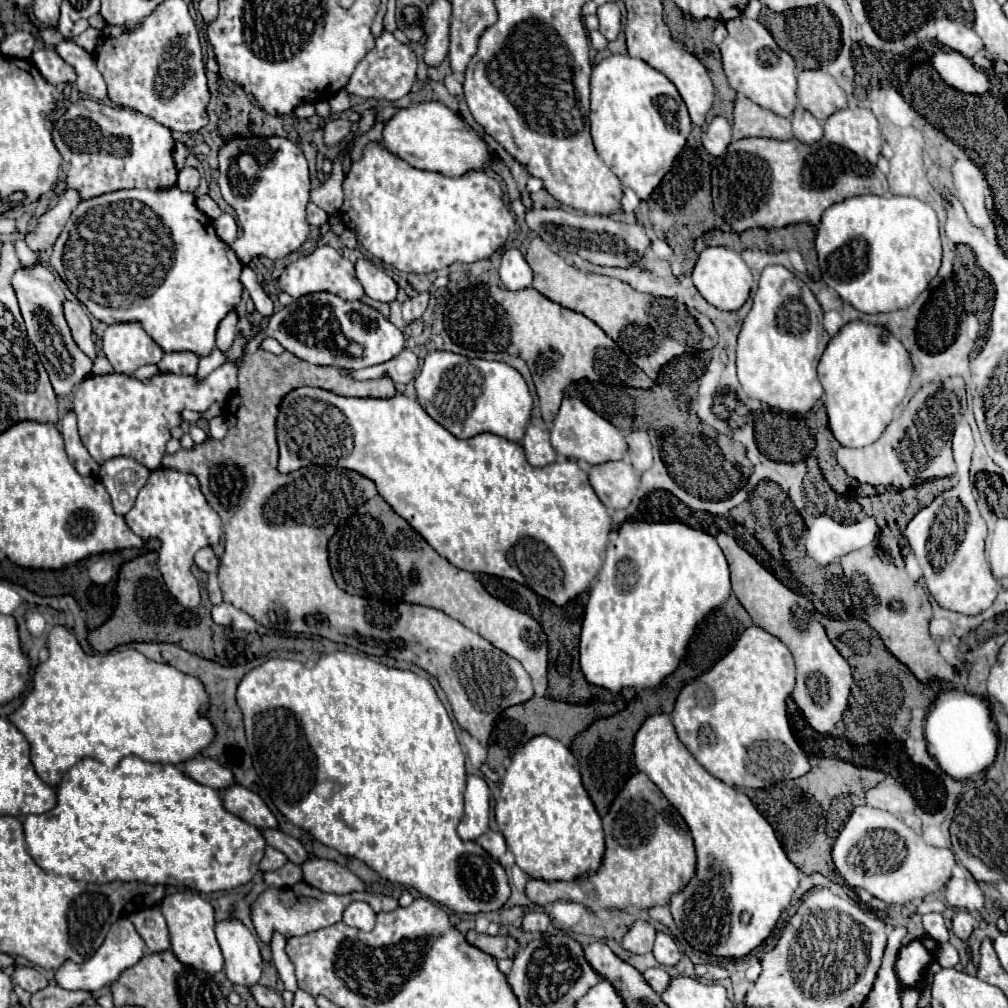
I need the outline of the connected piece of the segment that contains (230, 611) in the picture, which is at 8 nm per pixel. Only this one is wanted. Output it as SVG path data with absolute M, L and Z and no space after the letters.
M229 603L215 605L211 611L211 617L217 625L223 625L223 627L233 627L233 629L247 631L247 633L253 633L257 629L255 619L251 619L247 613L239 611L237 607L233 607Z

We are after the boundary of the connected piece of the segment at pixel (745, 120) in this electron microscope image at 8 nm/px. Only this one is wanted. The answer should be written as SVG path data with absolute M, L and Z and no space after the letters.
M739 95L735 101L733 139L745 139L745 137L769 137L777 141L789 141L793 137L791 121L771 111L763 111L763 107Z

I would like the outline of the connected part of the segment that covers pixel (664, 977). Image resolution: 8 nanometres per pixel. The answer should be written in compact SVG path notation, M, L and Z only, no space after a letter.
M647 969L645 973L643 973L643 977L645 977L645 981L653 987L653 991L655 993L663 993L667 987L669 987L669 983L671 983L671 975L665 971L665 969Z

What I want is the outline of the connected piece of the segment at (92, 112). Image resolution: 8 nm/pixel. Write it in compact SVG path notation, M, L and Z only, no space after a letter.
M79 99L65 111L63 117L57 119L57 123L51 129L51 135L59 155L63 157L63 173L67 179L67 187L75 189L81 195L81 199L93 199L119 189L163 189L175 185L177 169L173 163L171 131L139 111L111 107L93 99Z

